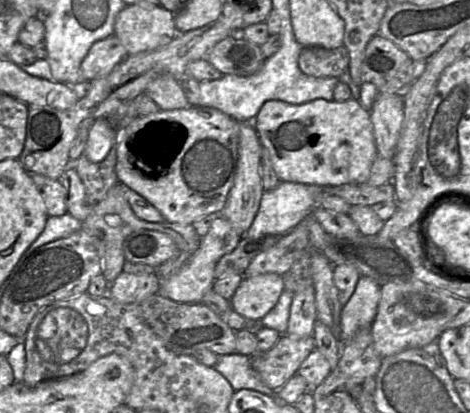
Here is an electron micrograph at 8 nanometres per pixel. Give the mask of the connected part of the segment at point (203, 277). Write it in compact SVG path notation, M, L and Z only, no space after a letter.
M217 217L211 224L209 232L201 239L198 250L180 268L178 272L161 281L158 295L178 303L199 304L204 295L213 288L215 267L218 261L231 253L240 243L242 234L224 217Z

